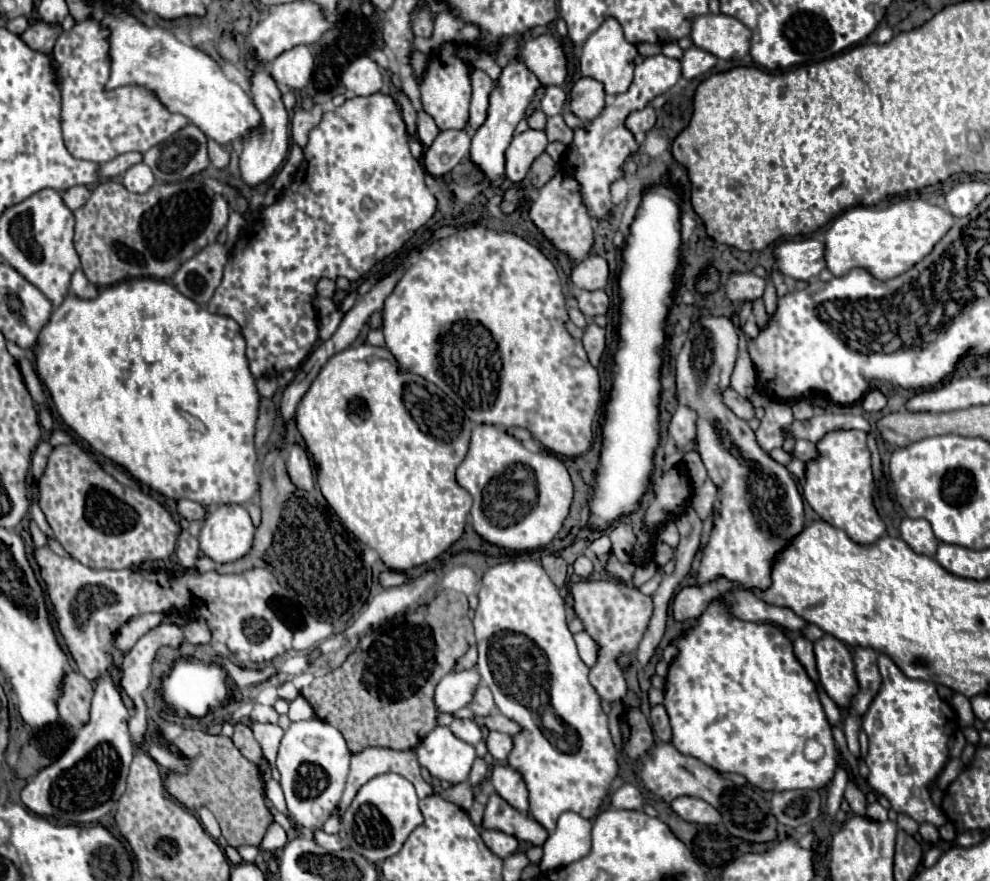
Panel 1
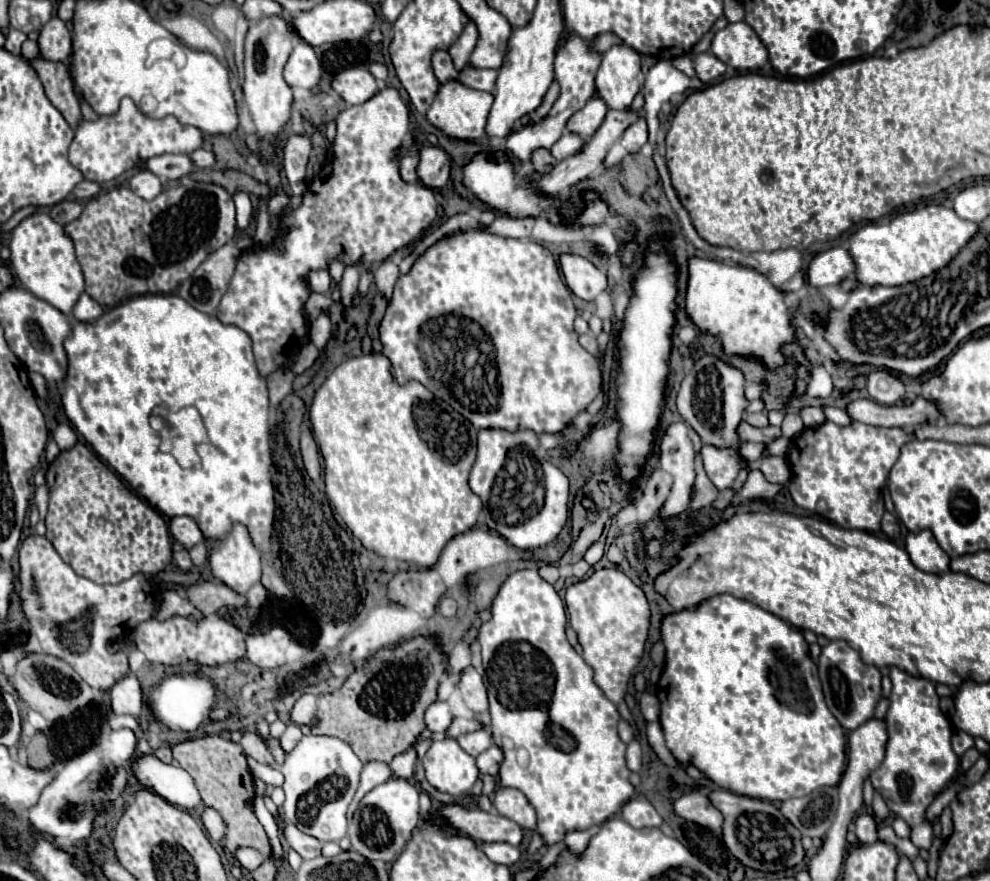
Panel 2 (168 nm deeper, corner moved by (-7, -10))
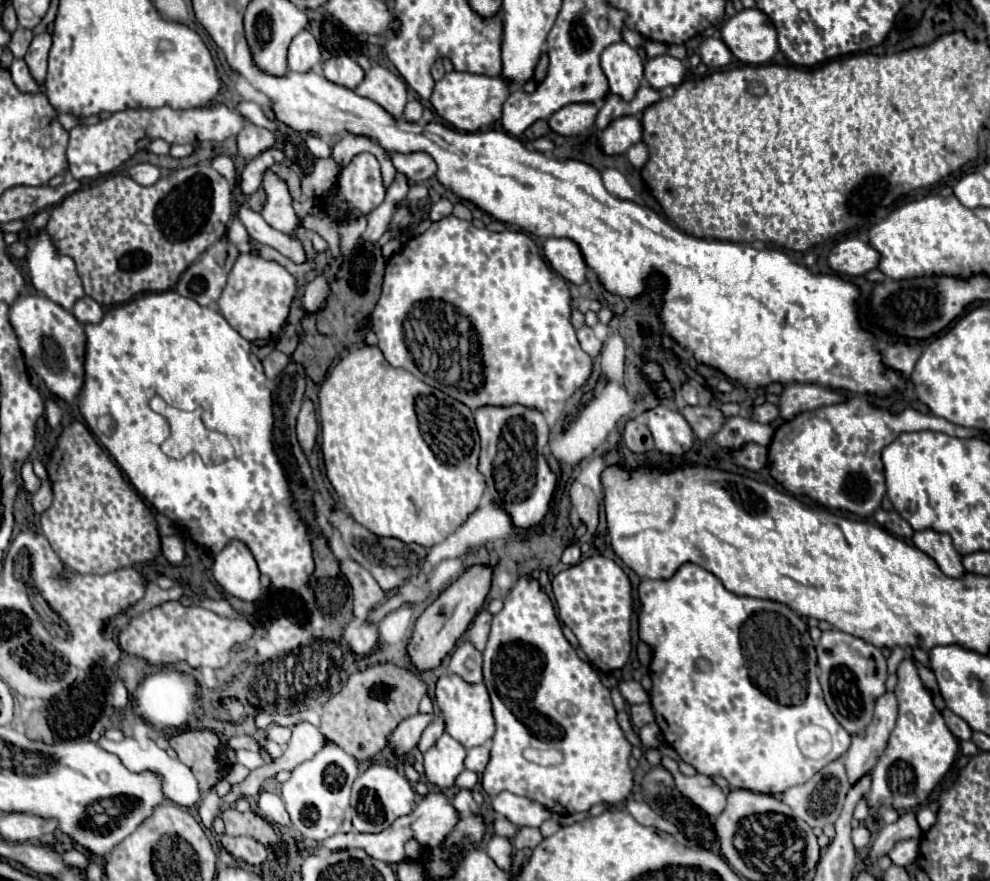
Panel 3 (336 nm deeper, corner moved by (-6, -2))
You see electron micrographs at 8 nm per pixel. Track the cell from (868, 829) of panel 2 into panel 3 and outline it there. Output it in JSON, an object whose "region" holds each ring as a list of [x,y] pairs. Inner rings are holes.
{"region":[[[865,825],[855,827],[851,835],[853,835],[853,845],[855,845],[855,849],[863,849],[863,847],[869,843],[869,839],[871,839],[871,833],[869,833],[869,829],[867,829]]]}

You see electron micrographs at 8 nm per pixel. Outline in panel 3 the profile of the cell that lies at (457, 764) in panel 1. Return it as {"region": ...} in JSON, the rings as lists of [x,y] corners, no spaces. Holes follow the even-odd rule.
{"region":[[[443,733],[437,743],[423,755],[425,779],[437,787],[453,787],[455,779],[465,769],[465,747],[453,739],[449,733]]]}

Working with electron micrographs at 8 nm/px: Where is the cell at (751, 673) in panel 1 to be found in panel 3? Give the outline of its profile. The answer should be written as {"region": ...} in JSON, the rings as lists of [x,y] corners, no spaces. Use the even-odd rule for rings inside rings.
{"region":[[[685,563],[673,575],[673,579],[667,579],[667,581],[643,579],[641,585],[639,585],[639,599],[641,599],[639,637],[653,647],[653,661],[649,665],[649,671],[651,671],[651,679],[653,679],[651,705],[655,709],[655,721],[661,727],[661,733],[663,733],[665,741],[679,753],[681,761],[693,765],[699,773],[703,773],[707,777],[715,777],[715,775],[723,777],[729,783],[731,789],[749,789],[749,791],[767,793],[767,795],[781,795],[783,791],[787,791],[793,785],[807,783],[827,763],[831,763],[835,759],[841,759],[845,755],[845,751],[851,745],[851,735],[843,727],[839,727],[839,723],[835,721],[835,717],[831,715],[827,705],[823,703],[823,691],[821,691],[819,679],[817,679],[815,647],[813,647],[813,641],[809,637],[807,623],[795,611],[791,611],[787,605],[777,603],[777,601],[761,601],[761,599],[755,599],[755,597],[735,595],[735,593],[727,591],[715,575],[711,575],[709,571],[703,571],[699,565],[693,565],[693,563]],[[805,725],[821,725],[831,733],[833,749],[831,749],[829,755],[825,755],[821,759],[809,759],[801,753],[801,749],[797,747],[797,731]]]}

